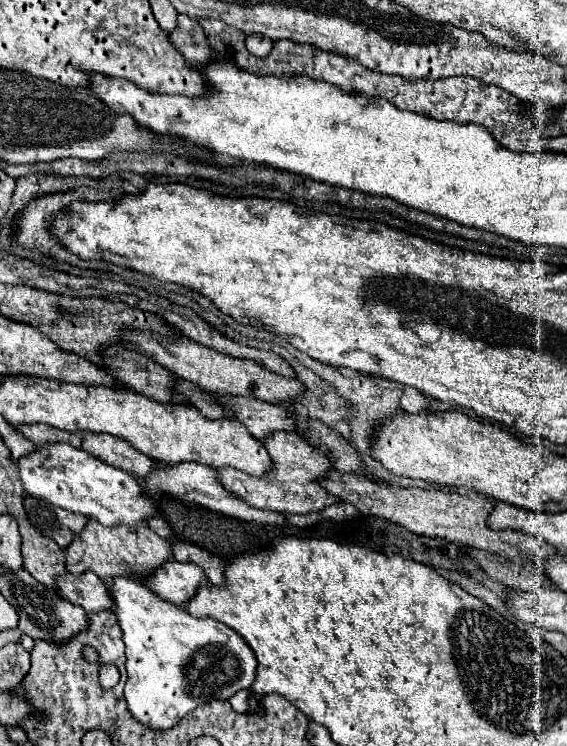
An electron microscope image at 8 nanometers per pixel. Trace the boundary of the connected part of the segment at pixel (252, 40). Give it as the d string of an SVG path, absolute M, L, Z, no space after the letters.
M250 34L246 38L246 48L254 54L254 56L268 56L270 54L270 48L274 46L274 42L262 34Z

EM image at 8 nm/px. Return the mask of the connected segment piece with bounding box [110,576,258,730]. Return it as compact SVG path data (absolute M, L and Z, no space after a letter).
M114 578L112 582L112 598L114 598L114 612L124 632L126 644L126 702L132 716L148 728L166 730L178 724L188 712L208 700L228 700L238 690L250 688L256 678L256 658L252 648L236 636L232 628L226 624L212 620L212 618L194 618L182 606L162 600L156 596L148 586L138 584L130 578Z

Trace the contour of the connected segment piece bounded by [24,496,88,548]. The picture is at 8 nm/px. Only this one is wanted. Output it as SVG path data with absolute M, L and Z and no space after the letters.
M28 496L24 500L24 508L30 524L42 534L56 540L60 548L66 548L74 540L74 536L82 532L82 528L88 524L86 516L52 506L52 504L46 504L44 508L44 502L34 496Z

